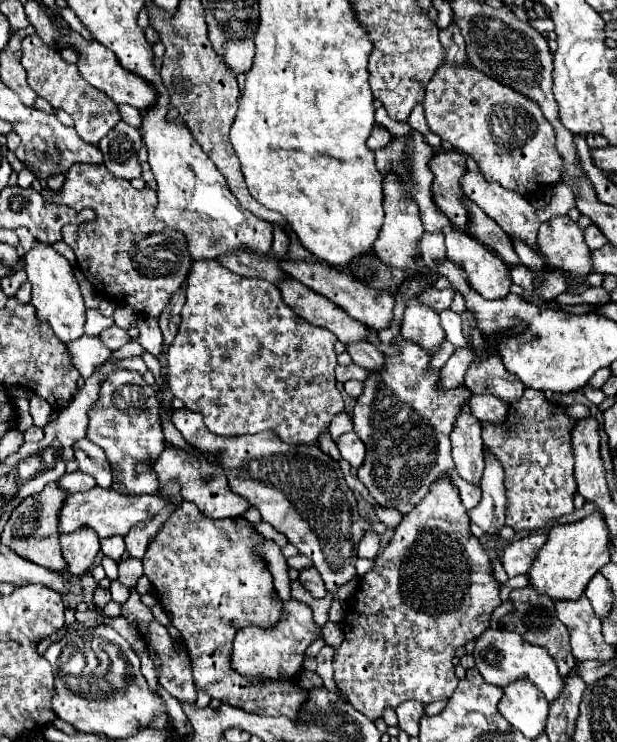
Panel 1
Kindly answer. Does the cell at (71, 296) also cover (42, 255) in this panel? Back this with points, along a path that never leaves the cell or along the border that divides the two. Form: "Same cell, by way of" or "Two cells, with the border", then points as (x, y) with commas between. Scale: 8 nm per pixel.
Same cell, by way of (52, 260)

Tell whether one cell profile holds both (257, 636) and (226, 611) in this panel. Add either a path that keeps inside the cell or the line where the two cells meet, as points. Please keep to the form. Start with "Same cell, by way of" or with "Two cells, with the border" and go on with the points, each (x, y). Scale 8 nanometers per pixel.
Two cells, with the border (282, 605), (280, 621), (277, 621), (273, 627), (266, 628), (259, 627), (258, 625), (249, 625), (236, 630), (230, 654), (230, 665)

